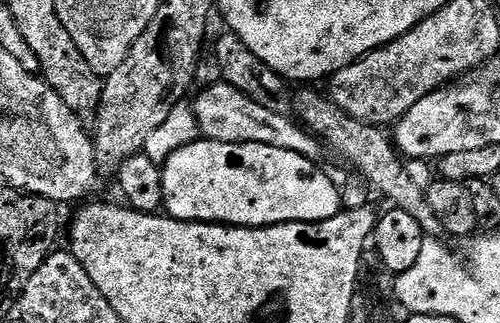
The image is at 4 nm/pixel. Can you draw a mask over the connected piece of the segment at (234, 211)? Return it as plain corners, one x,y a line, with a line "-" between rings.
200,140
185,148
177,148
167,162
162,163
163,172
163,205
166,213
178,222
213,222
220,226
276,226
282,222
320,222
337,216
341,209
341,190
323,170
315,167
310,158
297,152
285,152
285,148
269,148
265,144
225,144
224,142
208,142

